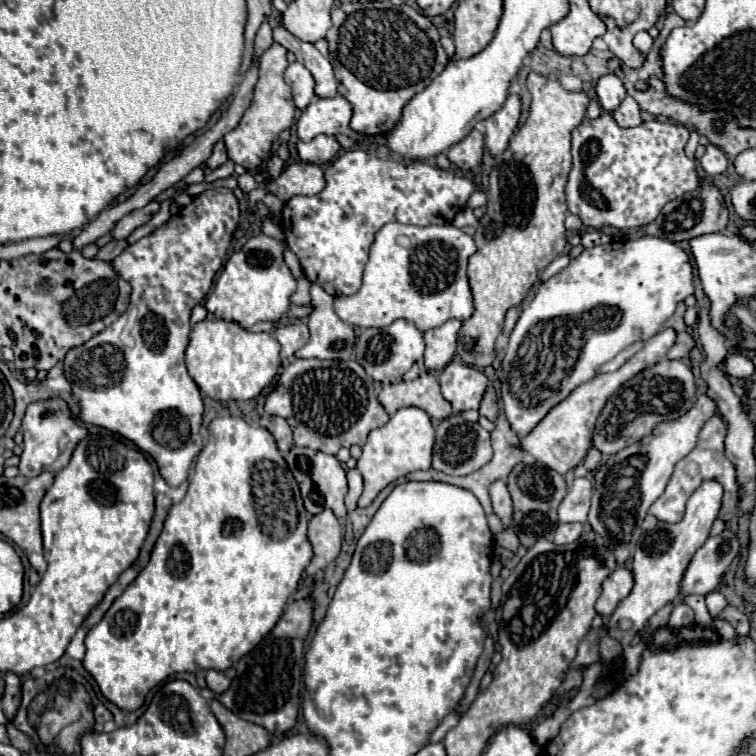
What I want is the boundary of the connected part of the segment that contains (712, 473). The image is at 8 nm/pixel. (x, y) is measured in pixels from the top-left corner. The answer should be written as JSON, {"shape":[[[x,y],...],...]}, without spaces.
{"shape":[[[714,414],[702,428],[702,438],[698,442],[698,446],[684,458],[676,464],[674,468],[674,474],[670,476],[668,484],[666,484],[666,490],[664,494],[652,504],[650,512],[662,520],[662,522],[680,522],[682,516],[684,516],[684,504],[686,500],[690,498],[690,494],[700,486],[700,482],[704,478],[714,478],[718,480],[722,486],[724,486],[724,496],[722,498],[722,508],[718,518],[728,522],[730,518],[734,518],[738,514],[738,484],[736,484],[736,470],[734,470],[734,464],[726,458],[724,454],[724,438],[726,438],[726,422],[722,420],[722,416]]]}

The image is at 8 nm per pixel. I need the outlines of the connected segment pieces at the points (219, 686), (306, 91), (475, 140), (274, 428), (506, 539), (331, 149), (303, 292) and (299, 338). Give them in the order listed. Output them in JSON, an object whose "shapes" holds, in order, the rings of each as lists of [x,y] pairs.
{"shapes":[[[[208,670],[208,672],[206,672],[206,684],[208,684],[208,688],[210,688],[214,694],[222,694],[222,692],[228,690],[230,678],[228,678],[224,672]]],[[[292,62],[286,68],[284,80],[292,88],[294,106],[298,110],[304,110],[316,98],[316,92],[314,92],[314,76],[300,62]]],[[[472,130],[464,140],[454,144],[446,152],[446,156],[460,170],[472,170],[472,168],[480,166],[482,152],[484,152],[484,136],[478,130]]],[[[262,416],[258,420],[260,426],[264,426],[274,438],[276,438],[276,444],[278,444],[278,450],[284,454],[292,448],[292,428],[290,424],[284,420],[284,418],[278,418],[278,416]]],[[[508,526],[502,534],[494,536],[494,540],[496,540],[496,544],[498,544],[498,546],[508,548],[508,550],[512,550],[512,552],[516,552],[516,548],[520,546],[520,540],[518,540],[518,536],[516,536],[516,532],[514,532],[514,528],[512,528],[512,526]]],[[[316,136],[310,142],[296,142],[296,152],[304,162],[312,162],[312,164],[326,164],[332,158],[338,156],[340,152],[340,144],[334,136]]],[[[302,276],[296,282],[298,282],[298,286],[296,286],[294,294],[290,296],[290,302],[294,302],[294,304],[308,304],[308,300],[310,300],[310,280],[306,276]]],[[[290,322],[290,324],[282,324],[276,328],[276,340],[280,342],[282,346],[282,360],[290,360],[294,358],[294,354],[304,346],[308,344],[308,326],[306,322]]]]}

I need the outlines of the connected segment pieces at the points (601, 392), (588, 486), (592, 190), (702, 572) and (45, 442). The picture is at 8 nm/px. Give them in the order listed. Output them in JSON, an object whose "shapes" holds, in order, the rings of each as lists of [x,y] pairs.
{"shapes":[[[[664,328],[662,332],[658,332],[656,336],[646,340],[644,348],[636,356],[632,356],[620,370],[616,370],[612,374],[600,374],[600,376],[580,384],[568,398],[564,398],[560,404],[556,404],[556,408],[552,408],[552,412],[548,412],[548,416],[544,416],[544,420],[540,420],[540,424],[536,424],[536,428],[528,436],[520,438],[520,450],[534,456],[538,462],[546,464],[548,468],[552,468],[560,474],[566,474],[568,470],[576,468],[592,444],[592,430],[594,430],[596,418],[598,418],[600,410],[604,408],[608,396],[616,388],[620,388],[626,380],[630,380],[634,374],[652,366],[654,362],[658,362],[668,352],[668,348],[674,344],[674,340],[676,340],[676,332],[672,328]]],[[[576,478],[574,486],[568,490],[566,498],[558,508],[560,522],[586,522],[590,498],[592,498],[592,480],[590,478]]],[[[602,112],[596,120],[584,118],[572,132],[572,170],[566,184],[566,204],[584,226],[602,228],[614,226],[618,230],[632,230],[650,224],[664,208],[666,202],[698,188],[696,164],[686,156],[684,146],[688,130],[682,124],[648,120],[634,128],[620,128],[610,112]]],[[[724,530],[720,536],[708,538],[692,556],[680,582],[680,596],[706,596],[718,588],[724,572],[738,554],[736,534]]],[[[48,398],[32,402],[26,408],[24,420],[22,420],[22,434],[24,434],[24,452],[20,456],[20,474],[26,478],[38,476],[42,472],[60,472],[68,462],[76,448],[76,444],[88,436],[88,430],[78,424],[76,418],[72,418],[72,410],[68,408],[66,400],[62,398]]]]}

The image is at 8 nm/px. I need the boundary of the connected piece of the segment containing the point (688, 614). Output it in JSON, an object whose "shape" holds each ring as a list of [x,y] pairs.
{"shape":[[[680,600],[680,602],[676,602],[676,606],[674,606],[674,610],[672,610],[672,614],[670,614],[670,620],[668,620],[668,626],[672,628],[672,630],[676,630],[676,628],[684,628],[684,626],[692,626],[694,624],[694,610],[684,602],[684,600]]]}

